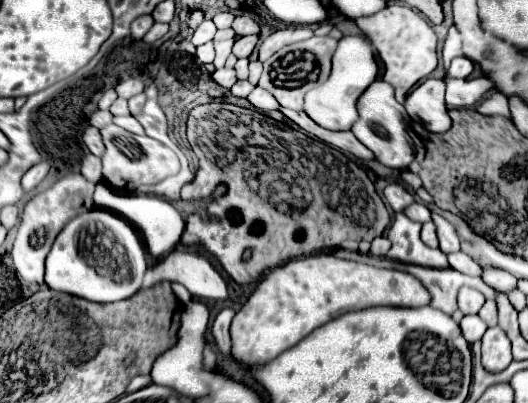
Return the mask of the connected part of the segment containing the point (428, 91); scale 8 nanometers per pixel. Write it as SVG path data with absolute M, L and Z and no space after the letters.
M428 78L406 98L406 110L412 120L426 126L428 132L446 132L452 126L445 103L446 80Z

